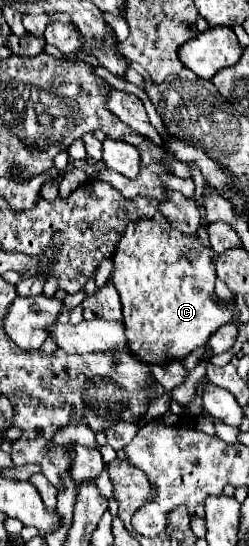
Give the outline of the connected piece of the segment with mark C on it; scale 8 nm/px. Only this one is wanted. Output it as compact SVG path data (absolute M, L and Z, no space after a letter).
M157 212L153 218L141 218L141 220L133 220L129 222L129 226L125 228L125 234L121 236L119 244L117 244L117 252L113 256L113 274L111 274L111 280L121 296L121 304L123 304L123 324L125 324L125 334L127 334L127 340L129 340L129 352L135 354L139 360L147 362L147 364L165 364L167 358L173 358L173 360L181 360L185 358L191 350L207 344L209 336L223 324L229 324L233 320L233 312L221 304L217 298L215 298L215 280L217 280L217 272L215 272L215 256L213 256L213 250L207 248L201 238L197 234L183 234L179 232L161 212Z

